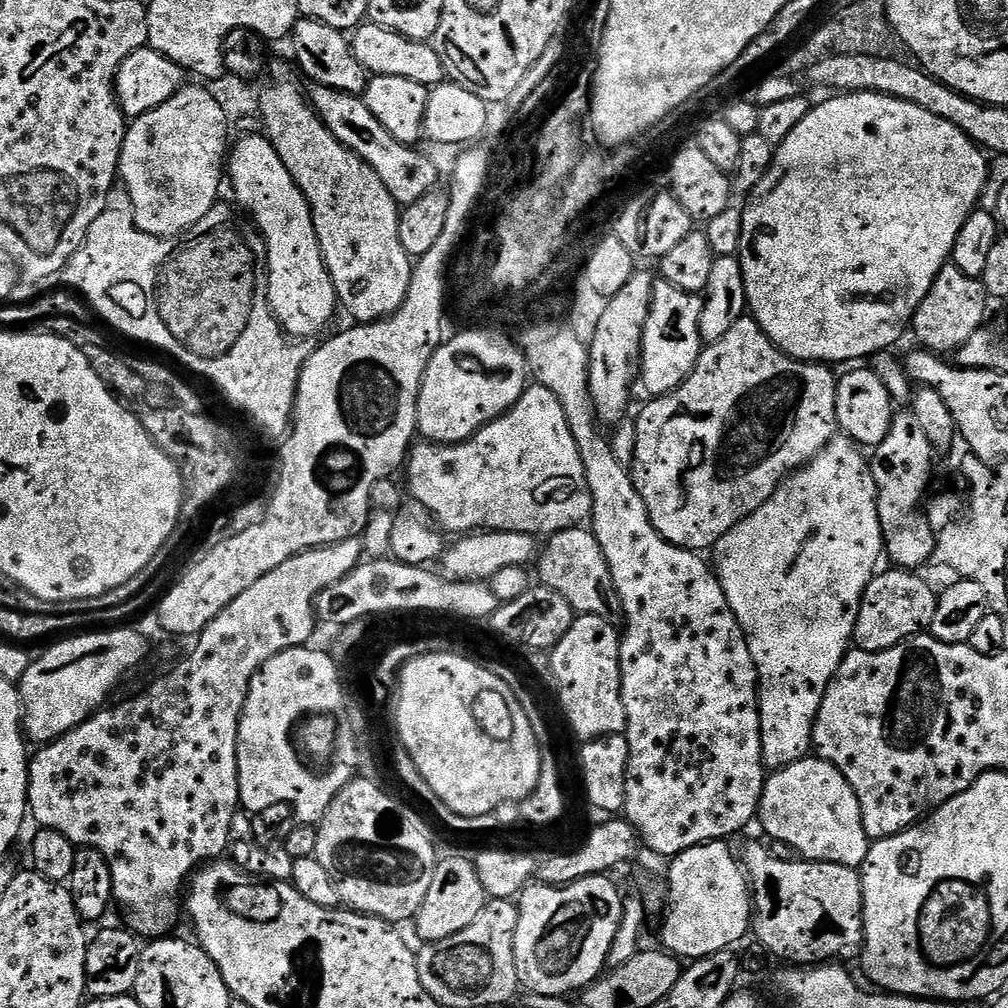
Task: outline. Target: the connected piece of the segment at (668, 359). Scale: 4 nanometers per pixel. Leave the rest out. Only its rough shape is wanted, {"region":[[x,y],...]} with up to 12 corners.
{"region":[[656,280],[638,365],[672,392],[702,351],[703,299]]}

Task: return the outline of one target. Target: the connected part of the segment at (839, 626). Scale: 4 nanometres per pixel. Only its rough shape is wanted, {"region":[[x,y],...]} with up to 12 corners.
{"region":[[834,438],[714,546],[768,770],[813,751],[885,555]]}

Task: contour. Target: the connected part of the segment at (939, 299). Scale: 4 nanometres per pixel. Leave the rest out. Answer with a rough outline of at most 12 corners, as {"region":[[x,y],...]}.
{"region":[[949,262],[910,325],[921,349],[954,354],[984,327],[990,297]]}

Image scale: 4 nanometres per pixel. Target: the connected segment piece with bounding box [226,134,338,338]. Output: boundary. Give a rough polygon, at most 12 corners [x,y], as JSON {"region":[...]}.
{"region":[[263,134],[226,176],[268,251],[268,301],[289,337],[338,312],[314,218]]}

